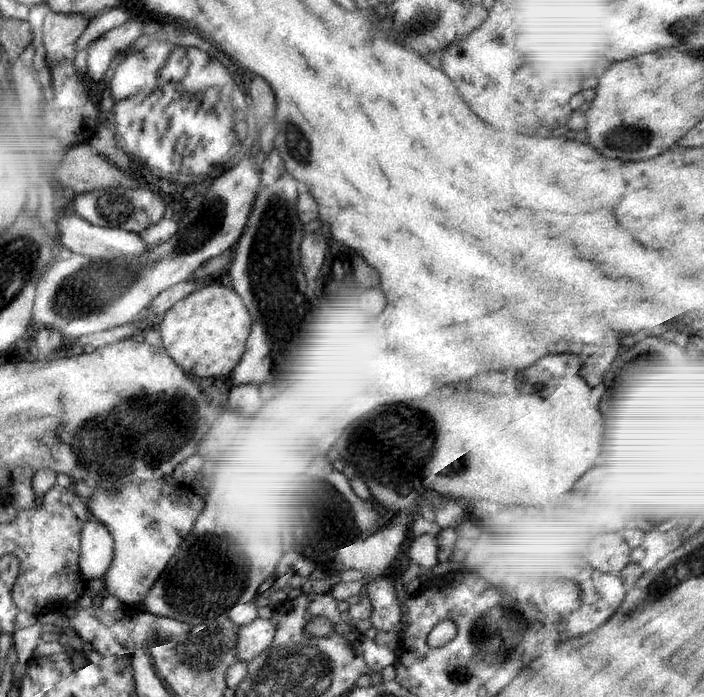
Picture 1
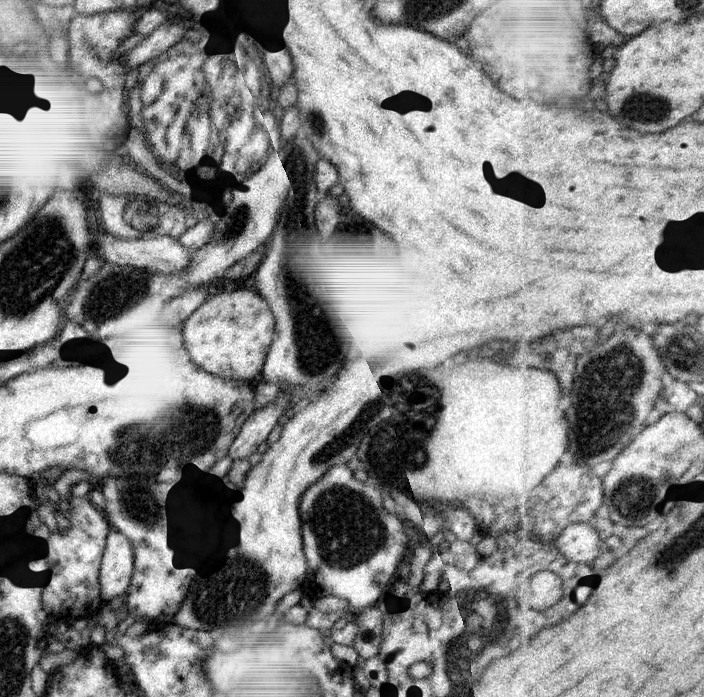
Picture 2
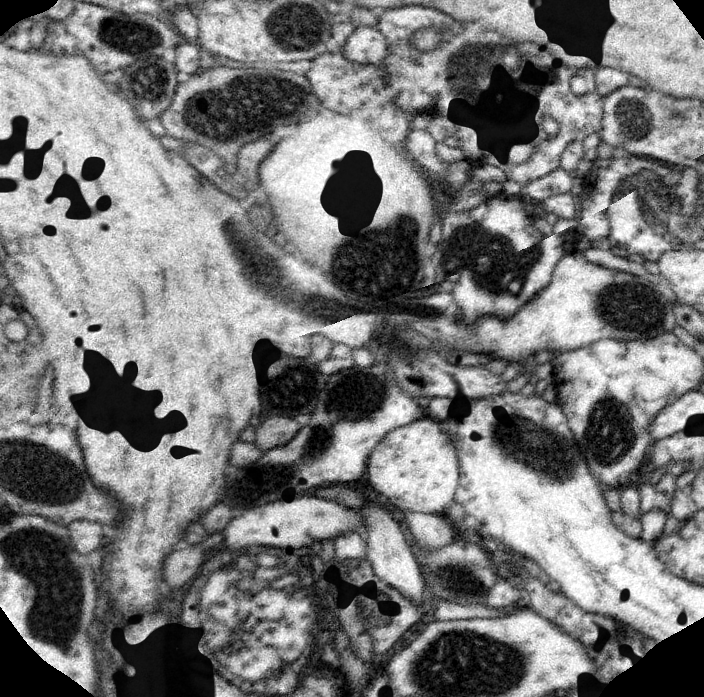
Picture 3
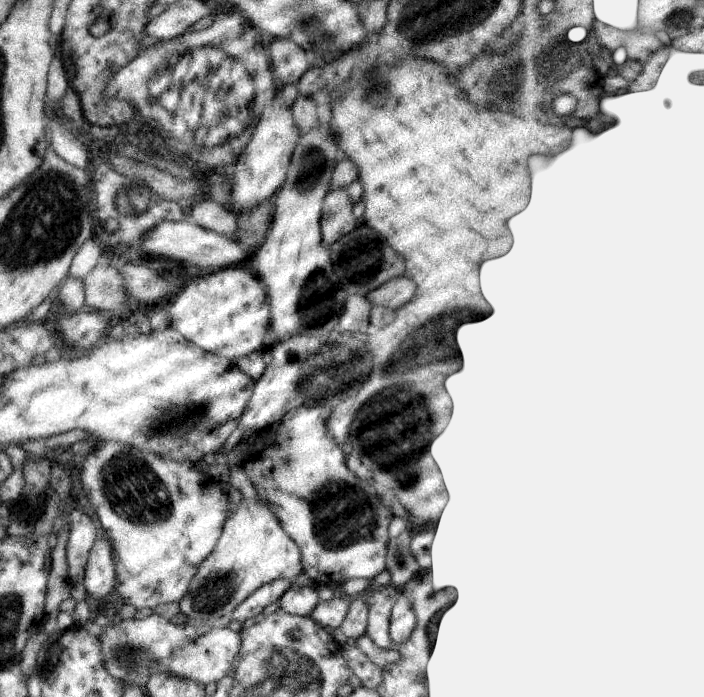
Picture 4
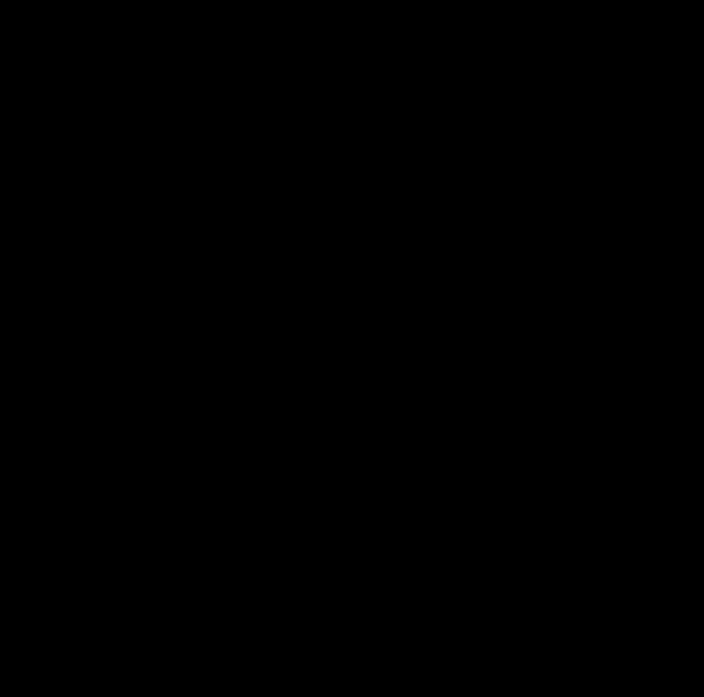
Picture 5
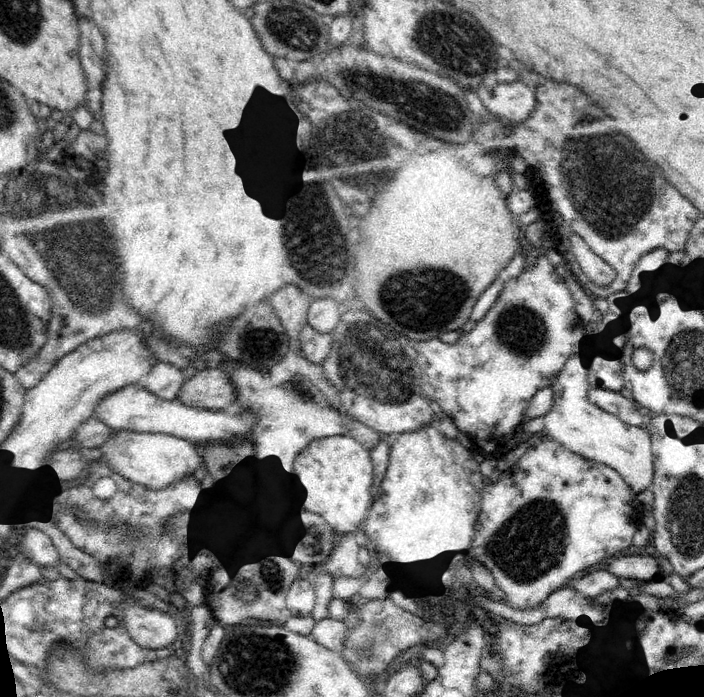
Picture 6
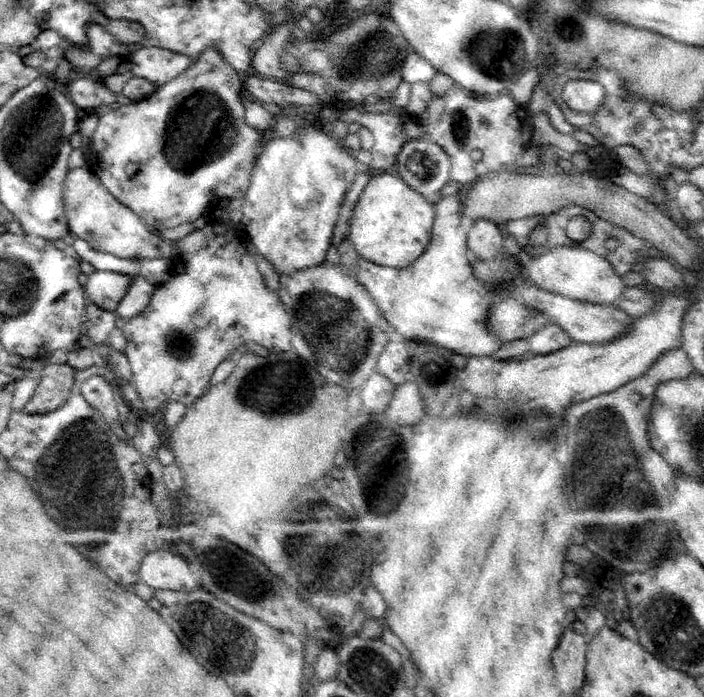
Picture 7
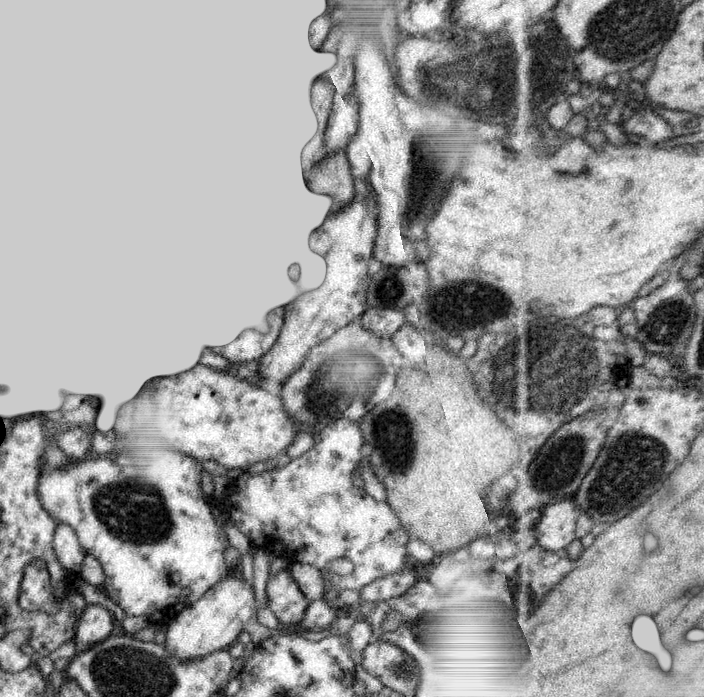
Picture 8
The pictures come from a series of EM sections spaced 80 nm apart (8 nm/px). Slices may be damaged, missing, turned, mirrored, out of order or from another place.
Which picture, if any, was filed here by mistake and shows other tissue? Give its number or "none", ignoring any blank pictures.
none

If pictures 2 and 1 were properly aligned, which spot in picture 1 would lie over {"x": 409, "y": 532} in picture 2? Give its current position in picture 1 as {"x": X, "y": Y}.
{"x": 422, "y": 504}

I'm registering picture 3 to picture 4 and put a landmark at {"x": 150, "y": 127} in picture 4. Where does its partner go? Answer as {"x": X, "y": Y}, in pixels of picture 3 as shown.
{"x": 310, "y": 638}

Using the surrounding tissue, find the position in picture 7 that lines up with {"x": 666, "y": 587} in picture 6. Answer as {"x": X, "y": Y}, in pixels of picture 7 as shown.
{"x": 71, "y": 71}

